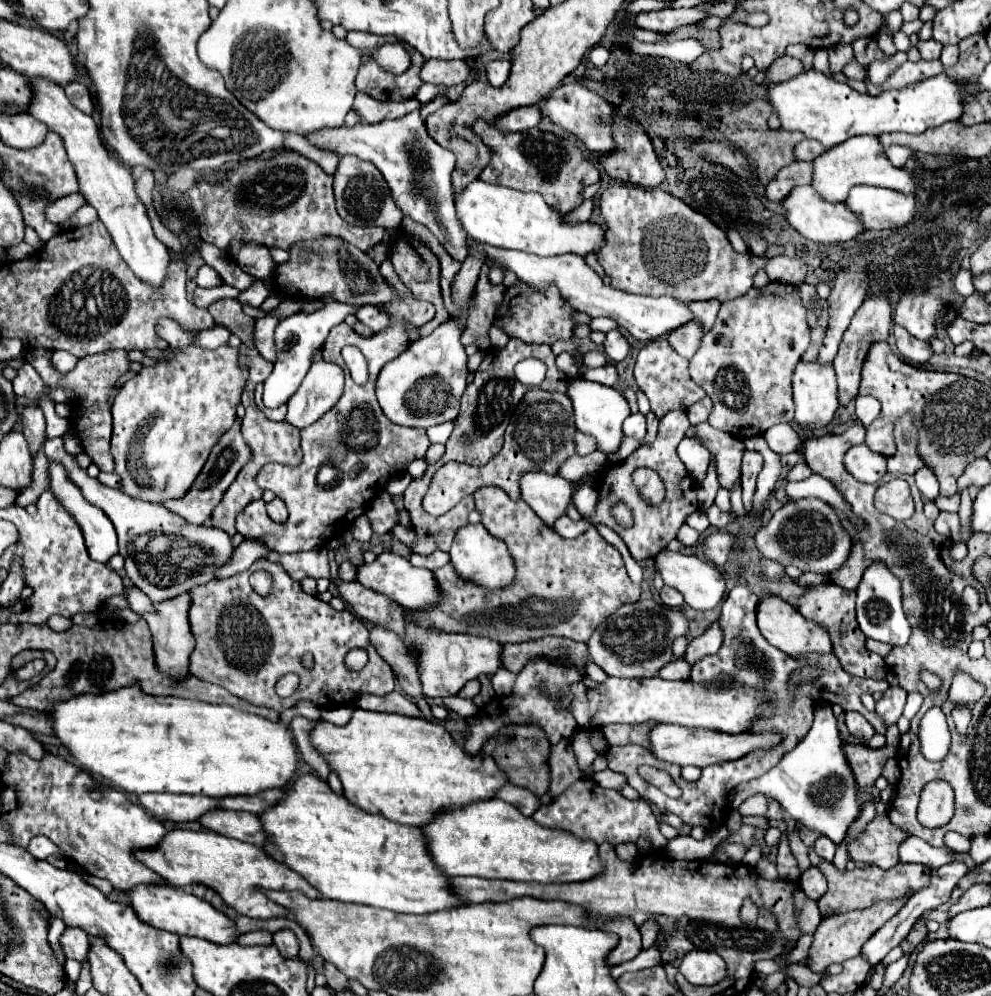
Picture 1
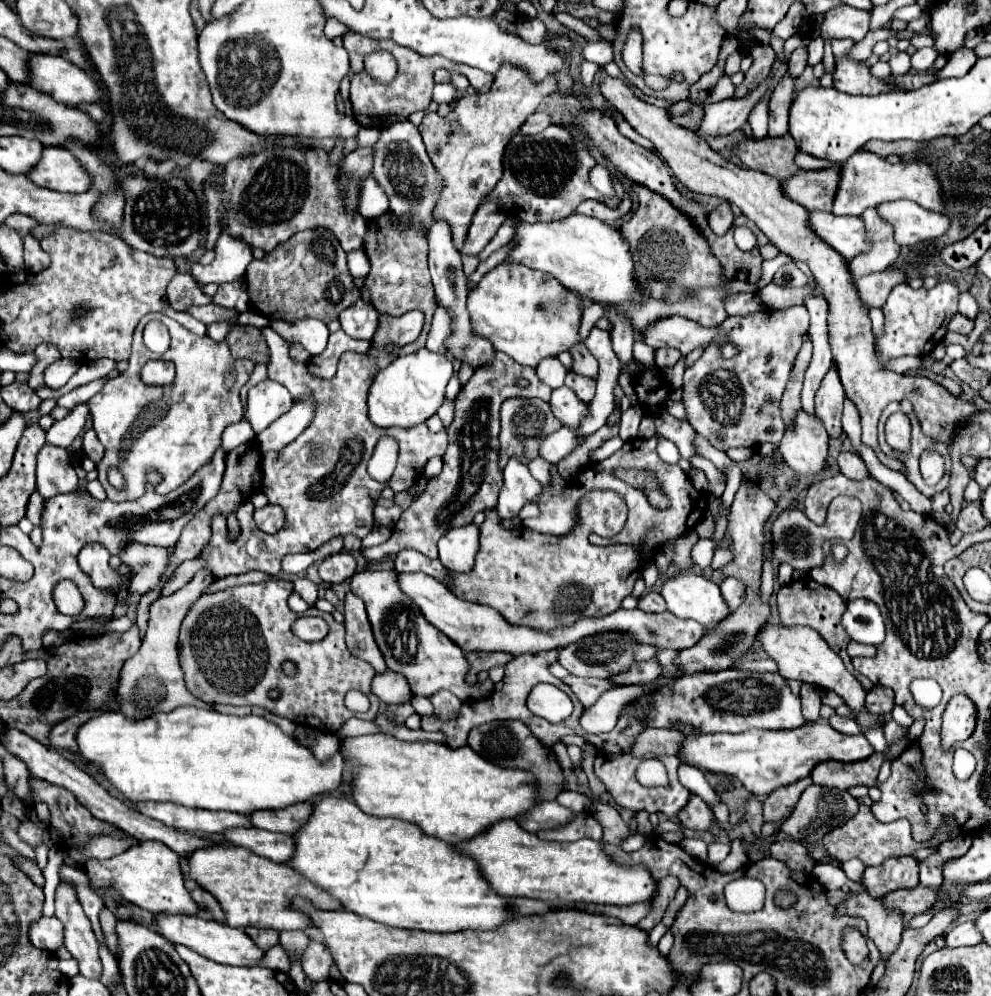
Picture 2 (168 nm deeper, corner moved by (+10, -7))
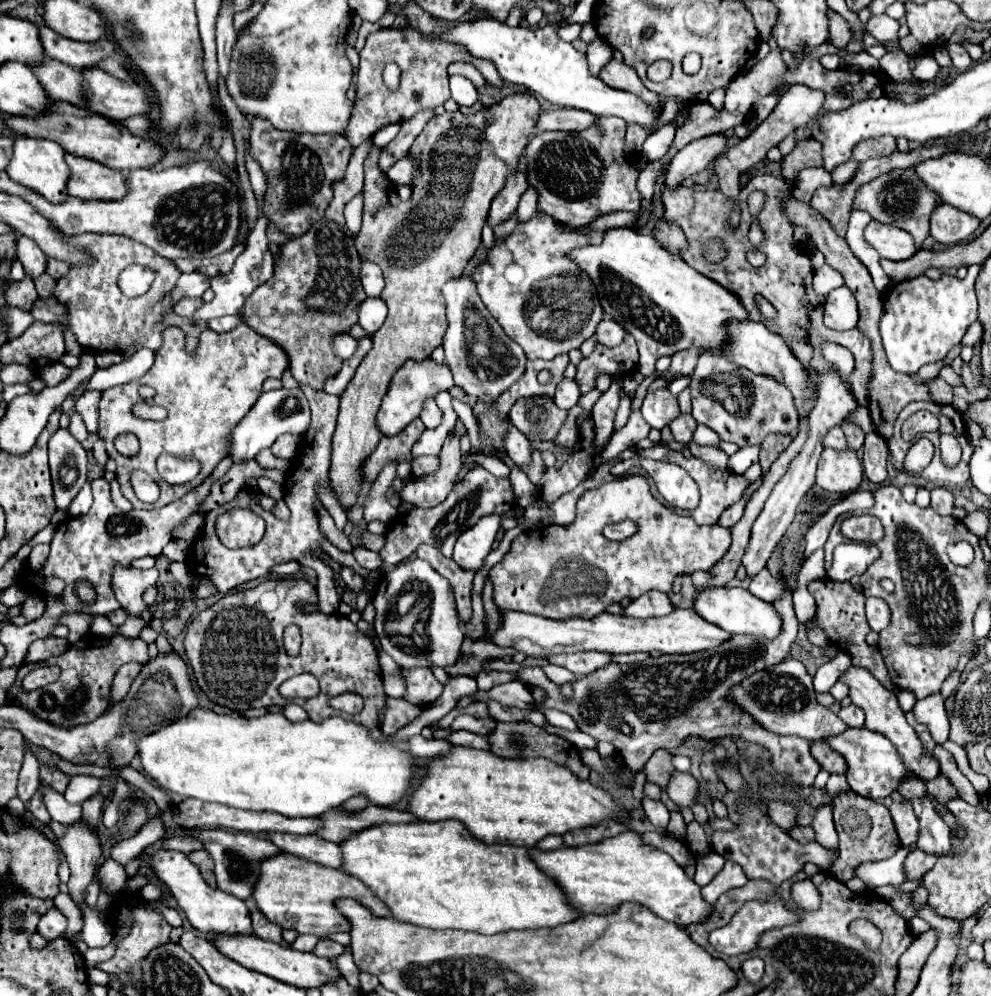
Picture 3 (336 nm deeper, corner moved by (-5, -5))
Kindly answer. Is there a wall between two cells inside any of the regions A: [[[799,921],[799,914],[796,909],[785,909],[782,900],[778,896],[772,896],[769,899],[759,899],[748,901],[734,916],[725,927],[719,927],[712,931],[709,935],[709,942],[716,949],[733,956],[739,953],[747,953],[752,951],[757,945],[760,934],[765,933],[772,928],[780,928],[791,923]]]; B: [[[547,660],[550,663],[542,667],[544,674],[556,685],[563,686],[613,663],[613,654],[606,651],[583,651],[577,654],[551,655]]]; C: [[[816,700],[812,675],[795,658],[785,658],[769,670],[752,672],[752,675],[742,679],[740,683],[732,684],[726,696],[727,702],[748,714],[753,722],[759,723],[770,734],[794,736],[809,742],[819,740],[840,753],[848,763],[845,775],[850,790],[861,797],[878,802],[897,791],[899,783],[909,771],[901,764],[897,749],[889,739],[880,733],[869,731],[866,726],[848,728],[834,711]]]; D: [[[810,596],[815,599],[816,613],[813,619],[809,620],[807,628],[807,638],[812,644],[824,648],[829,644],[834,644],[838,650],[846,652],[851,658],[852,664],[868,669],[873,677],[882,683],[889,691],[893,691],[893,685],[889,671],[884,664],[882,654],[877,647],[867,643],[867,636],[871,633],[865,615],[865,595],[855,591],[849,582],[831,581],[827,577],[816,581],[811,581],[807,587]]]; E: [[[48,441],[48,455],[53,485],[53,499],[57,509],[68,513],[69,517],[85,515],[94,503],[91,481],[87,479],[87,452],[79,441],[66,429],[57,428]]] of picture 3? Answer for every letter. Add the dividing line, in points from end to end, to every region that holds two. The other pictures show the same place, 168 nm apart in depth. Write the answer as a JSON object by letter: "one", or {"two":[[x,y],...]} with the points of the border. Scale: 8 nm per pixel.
{"A":"one","B":{"two":[[550,664],[558,664],[567,668],[576,678]]},"C":{"two":[[849,728],[845,728],[835,734],[823,736],[819,740]]},"D":{"two":[[807,630],[812,627],[818,627],[831,643]]},"E":{"two":[[87,479],[70,501],[67,512]]}}

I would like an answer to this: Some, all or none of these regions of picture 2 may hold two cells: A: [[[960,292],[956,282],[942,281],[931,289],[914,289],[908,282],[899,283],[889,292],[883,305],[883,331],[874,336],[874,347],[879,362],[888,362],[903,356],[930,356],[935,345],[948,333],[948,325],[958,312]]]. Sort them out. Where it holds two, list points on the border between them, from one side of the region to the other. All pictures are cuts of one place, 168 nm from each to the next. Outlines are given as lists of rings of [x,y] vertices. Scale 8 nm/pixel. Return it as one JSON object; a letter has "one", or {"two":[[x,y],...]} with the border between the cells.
{"A":"one"}

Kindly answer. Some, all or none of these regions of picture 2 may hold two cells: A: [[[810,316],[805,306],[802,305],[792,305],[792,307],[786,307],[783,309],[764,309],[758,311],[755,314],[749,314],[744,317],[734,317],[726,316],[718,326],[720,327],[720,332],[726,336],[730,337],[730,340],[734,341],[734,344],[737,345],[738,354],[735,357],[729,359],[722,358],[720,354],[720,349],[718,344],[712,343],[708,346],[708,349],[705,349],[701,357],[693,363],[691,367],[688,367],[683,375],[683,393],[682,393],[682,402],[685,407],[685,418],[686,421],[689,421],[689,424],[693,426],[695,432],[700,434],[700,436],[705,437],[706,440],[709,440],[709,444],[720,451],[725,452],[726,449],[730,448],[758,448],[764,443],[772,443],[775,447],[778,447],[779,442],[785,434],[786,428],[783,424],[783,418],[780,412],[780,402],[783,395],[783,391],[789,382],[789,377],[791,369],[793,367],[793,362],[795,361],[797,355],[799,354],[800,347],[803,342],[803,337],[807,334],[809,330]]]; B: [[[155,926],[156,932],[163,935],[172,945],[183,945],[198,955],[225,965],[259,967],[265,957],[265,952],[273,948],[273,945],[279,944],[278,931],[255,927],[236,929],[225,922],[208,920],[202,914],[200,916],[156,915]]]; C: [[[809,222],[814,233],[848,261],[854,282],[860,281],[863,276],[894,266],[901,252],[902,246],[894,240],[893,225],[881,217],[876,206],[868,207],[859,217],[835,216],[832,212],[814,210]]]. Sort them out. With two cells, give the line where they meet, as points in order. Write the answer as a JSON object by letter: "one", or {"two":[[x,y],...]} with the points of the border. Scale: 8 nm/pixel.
{"A":"one","B":{"two":[[244,929],[244,932],[266,951]]},"C":{"two":[[861,216],[860,218],[871,244],[867,251],[848,261]]}}

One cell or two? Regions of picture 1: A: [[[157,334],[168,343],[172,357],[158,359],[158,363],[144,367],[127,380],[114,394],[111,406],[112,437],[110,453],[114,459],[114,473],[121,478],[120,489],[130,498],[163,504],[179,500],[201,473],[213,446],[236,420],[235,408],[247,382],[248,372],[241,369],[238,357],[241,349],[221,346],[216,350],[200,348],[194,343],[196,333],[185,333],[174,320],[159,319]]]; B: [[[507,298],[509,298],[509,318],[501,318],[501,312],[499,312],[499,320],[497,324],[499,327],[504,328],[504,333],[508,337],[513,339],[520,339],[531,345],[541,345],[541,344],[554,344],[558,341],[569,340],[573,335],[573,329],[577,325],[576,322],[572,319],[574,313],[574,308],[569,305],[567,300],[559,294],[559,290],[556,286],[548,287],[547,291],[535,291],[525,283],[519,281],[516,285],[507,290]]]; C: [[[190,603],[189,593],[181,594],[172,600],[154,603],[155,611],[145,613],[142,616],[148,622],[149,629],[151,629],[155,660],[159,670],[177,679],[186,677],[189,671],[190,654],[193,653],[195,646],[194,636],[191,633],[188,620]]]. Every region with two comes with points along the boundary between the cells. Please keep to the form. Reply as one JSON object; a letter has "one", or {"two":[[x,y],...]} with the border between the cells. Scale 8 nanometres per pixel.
{"A":"one","B":"one","C":"one"}

